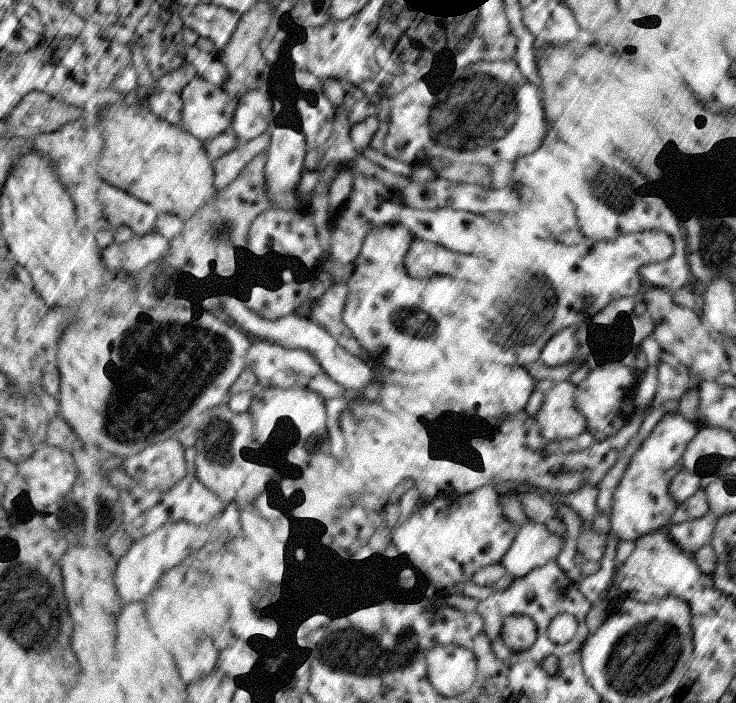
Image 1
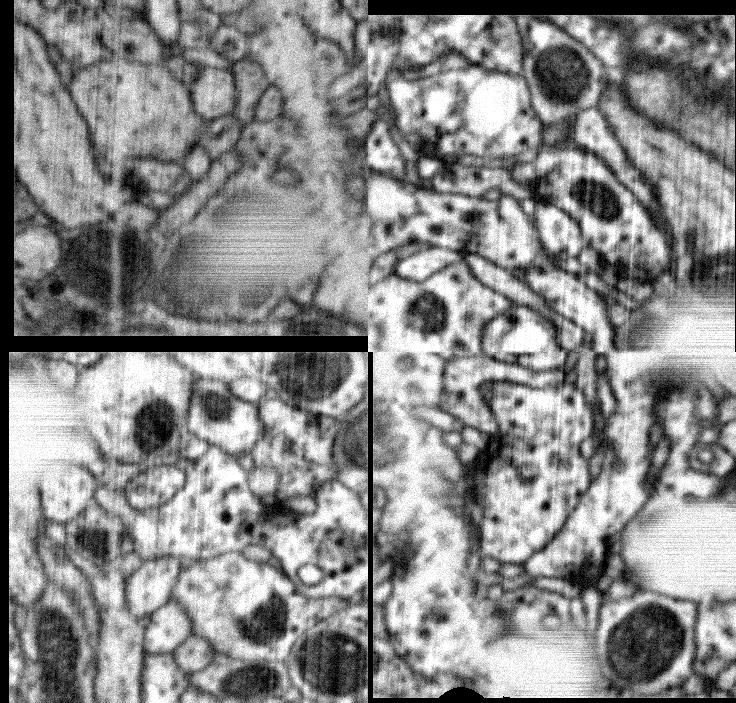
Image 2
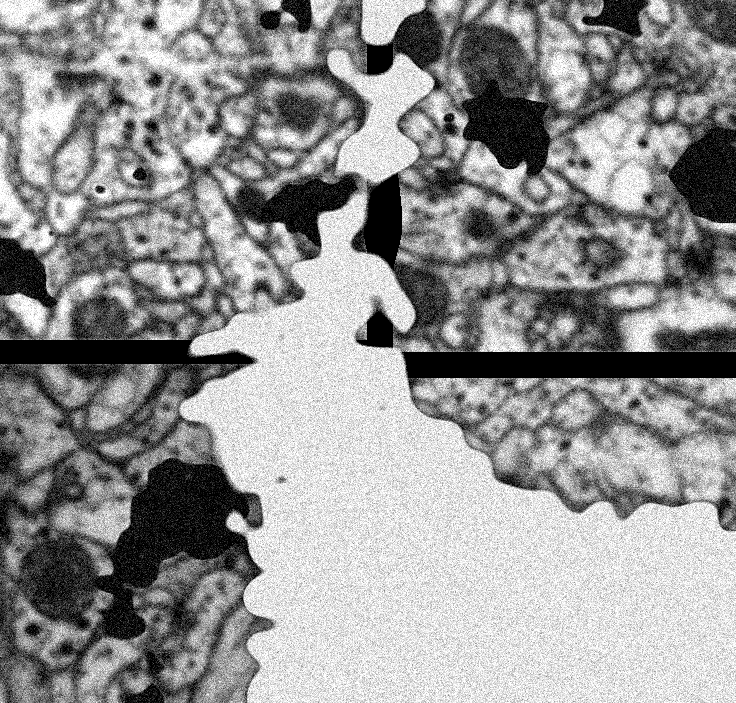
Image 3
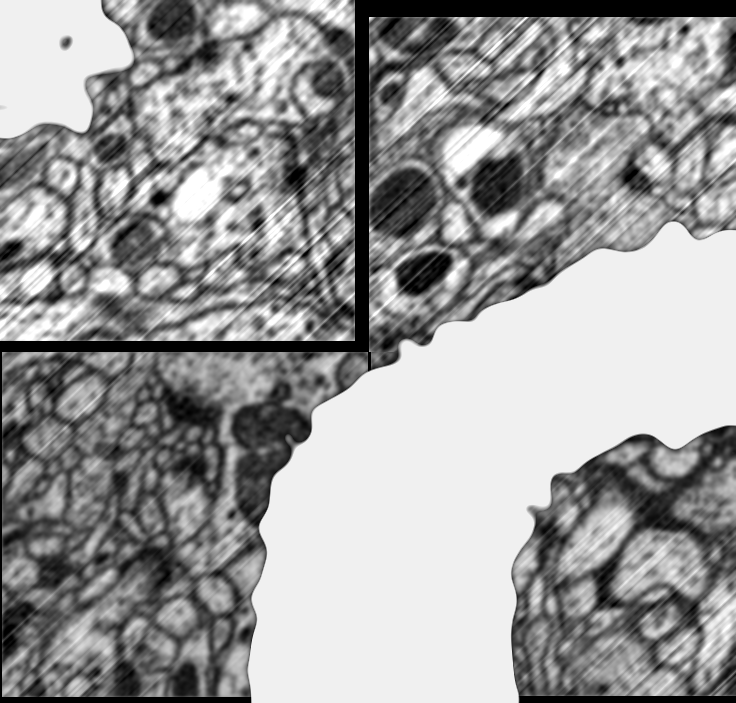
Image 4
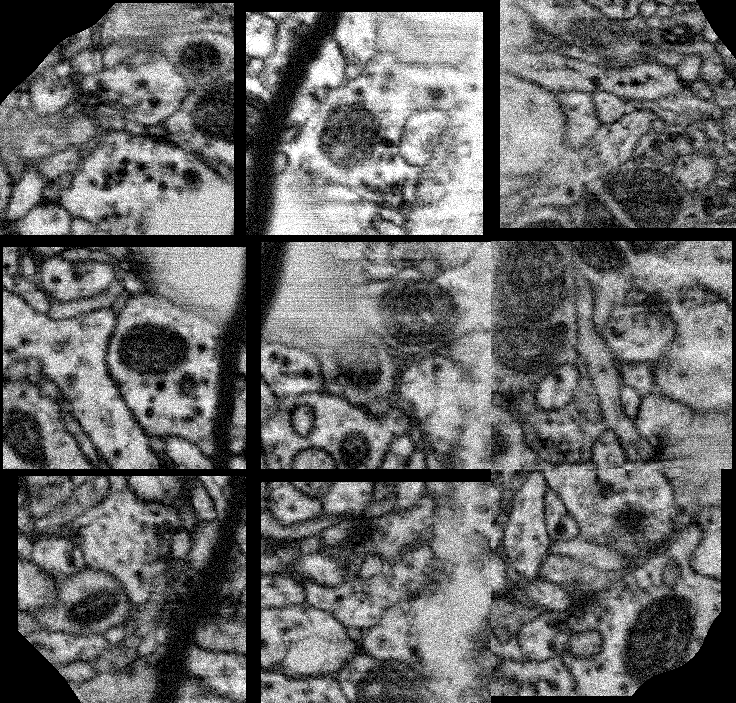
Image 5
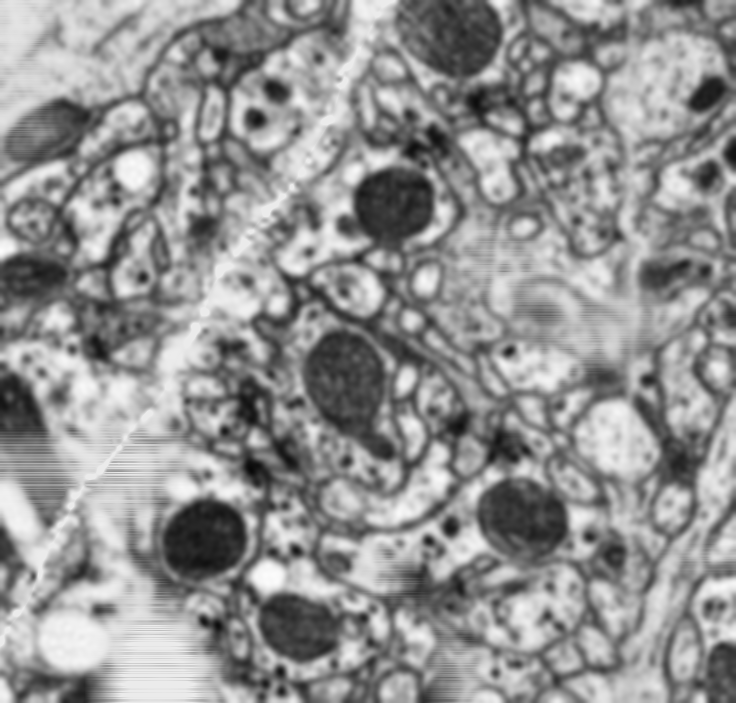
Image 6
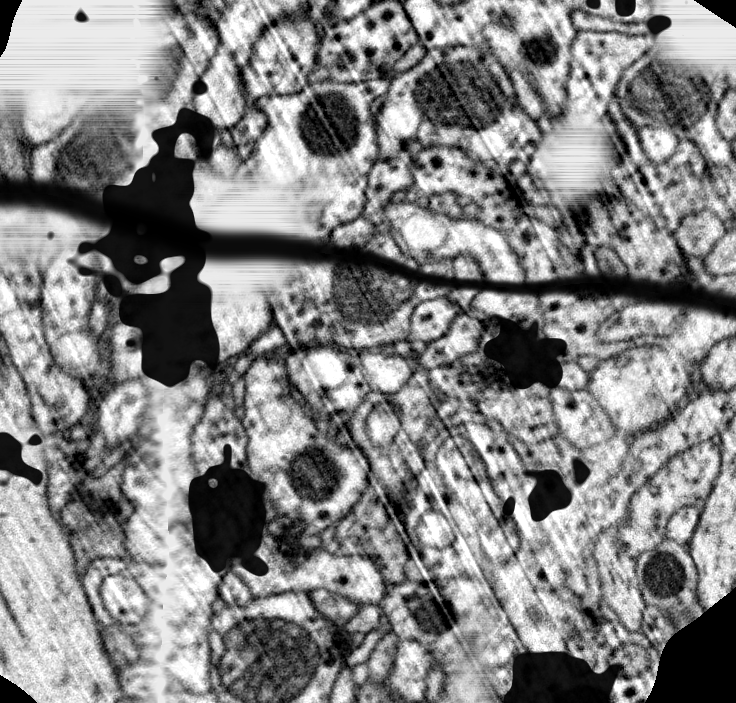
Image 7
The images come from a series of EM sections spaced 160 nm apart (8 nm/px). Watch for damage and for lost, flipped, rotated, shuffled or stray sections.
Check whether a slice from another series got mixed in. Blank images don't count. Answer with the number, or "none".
4

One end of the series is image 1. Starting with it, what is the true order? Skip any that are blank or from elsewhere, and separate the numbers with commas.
1, 2, 5, 6, 7, 3

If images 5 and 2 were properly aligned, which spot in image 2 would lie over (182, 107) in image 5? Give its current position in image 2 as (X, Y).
(356, 689)

